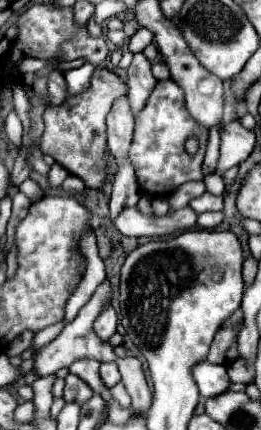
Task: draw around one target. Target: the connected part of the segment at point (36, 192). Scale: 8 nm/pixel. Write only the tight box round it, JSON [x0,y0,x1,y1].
[19,178,43,203]

